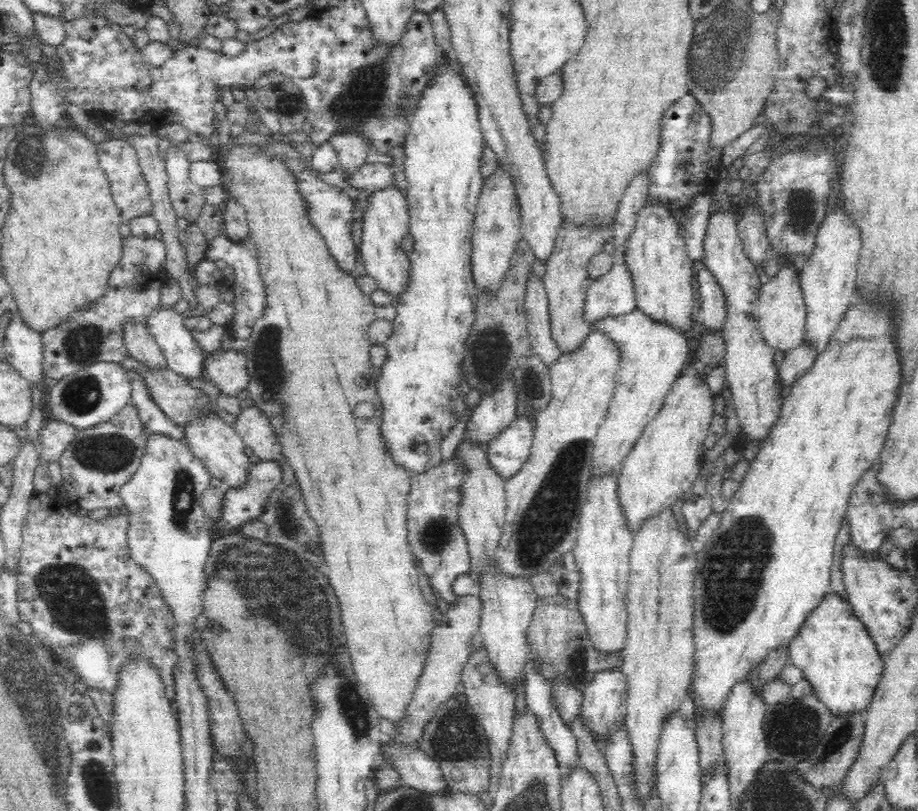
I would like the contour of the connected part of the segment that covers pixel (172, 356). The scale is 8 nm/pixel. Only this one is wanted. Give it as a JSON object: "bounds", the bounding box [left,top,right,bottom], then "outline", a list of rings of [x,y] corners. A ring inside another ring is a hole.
{"bounds":[145,302,204,377],"outline":[[[159,302],[148,314],[145,325],[154,337],[165,364],[181,376],[199,377],[204,350],[194,340],[189,327],[184,325],[184,317],[174,310],[174,305],[164,306]]]}

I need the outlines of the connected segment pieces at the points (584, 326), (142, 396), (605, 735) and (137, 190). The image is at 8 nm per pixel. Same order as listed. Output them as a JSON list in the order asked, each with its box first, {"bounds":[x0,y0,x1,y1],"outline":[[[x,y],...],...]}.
[{"bounds":[543,225,612,357],"outline":[[[562,225],[557,230],[555,245],[550,254],[543,259],[546,266],[543,283],[547,292],[548,325],[550,339],[558,355],[569,357],[579,353],[591,333],[591,326],[586,317],[586,297],[591,282],[587,278],[588,258],[596,252],[606,249],[612,237],[612,229],[586,229]]]},{"bounds":[131,381,182,439],"outline":[[[134,381],[131,384],[131,401],[136,405],[140,418],[146,428],[156,432],[165,432],[170,436],[181,439],[182,429],[180,429],[180,425],[166,418],[162,410],[150,400],[146,389],[142,387],[140,381]]]},{"bounds":[578,671,626,760],"outline":[[[601,671],[596,673],[593,681],[583,690],[582,702],[580,702],[578,719],[584,729],[584,733],[592,739],[593,744],[598,744],[600,753],[607,760],[607,752],[610,750],[615,734],[624,728],[626,708],[624,698],[626,696],[626,681],[621,671]]]},{"bounds":[97,138,155,222],"outline":[[[119,138],[98,142],[97,147],[100,166],[109,178],[111,195],[118,213],[120,213],[121,220],[128,222],[131,218],[137,216],[152,215],[155,200],[152,200],[150,185],[142,172],[142,167],[133,147],[125,140]]]}]

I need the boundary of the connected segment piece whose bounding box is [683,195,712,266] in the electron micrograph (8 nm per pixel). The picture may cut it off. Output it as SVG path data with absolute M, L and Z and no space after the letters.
M709 195L699 196L696 202L688 209L684 218L685 233L683 238L685 239L688 254L696 266L699 266L702 261L702 240L709 221L709 207L711 203Z

